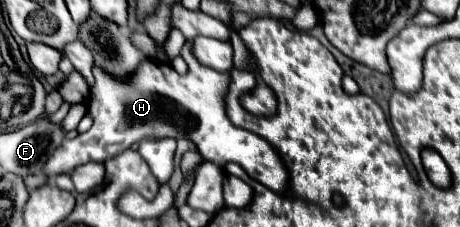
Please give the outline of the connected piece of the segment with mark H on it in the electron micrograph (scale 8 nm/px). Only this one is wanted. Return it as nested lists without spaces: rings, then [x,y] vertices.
[[[191,42],[185,44],[183,54],[189,64],[189,72],[185,76],[179,76],[169,64],[149,58],[143,60],[133,74],[121,80],[105,72],[101,66],[95,66],[95,84],[87,98],[93,126],[77,138],[63,142],[61,148],[57,148],[57,152],[47,160],[45,174],[69,174],[75,166],[85,162],[105,162],[121,150],[127,150],[147,138],[187,138],[195,142],[199,154],[207,162],[213,162],[219,168],[229,162],[237,162],[257,182],[273,188],[275,192],[287,192],[287,170],[281,164],[277,150],[261,136],[233,126],[225,114],[223,98],[229,86],[229,72],[215,72],[201,66],[191,54]]]

